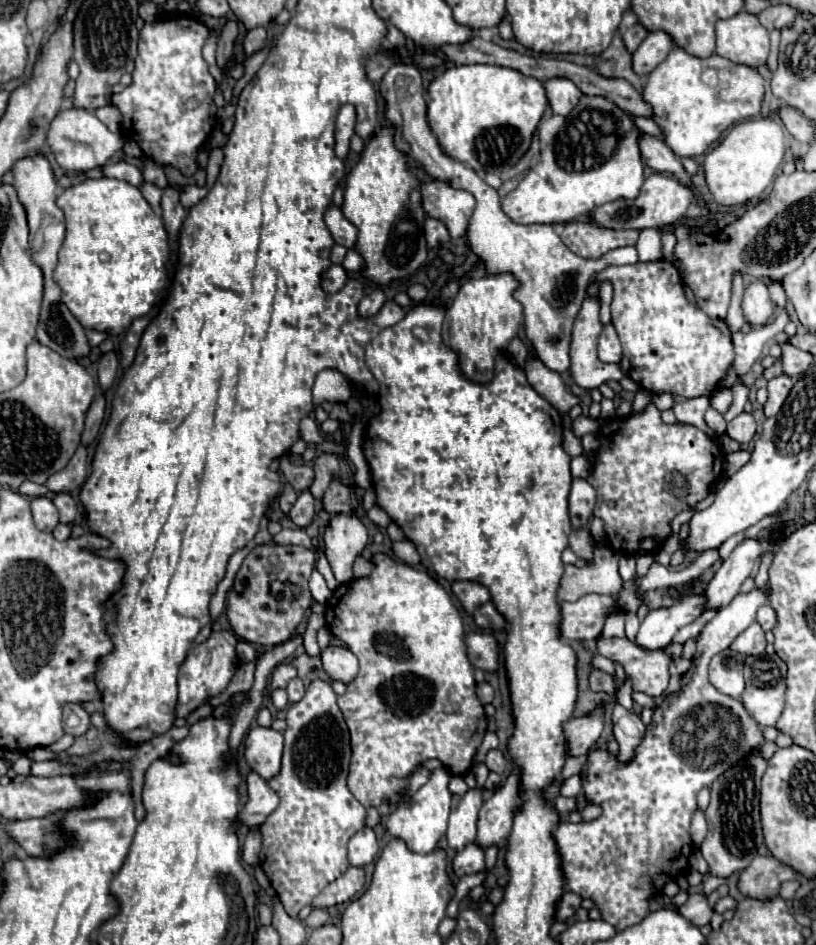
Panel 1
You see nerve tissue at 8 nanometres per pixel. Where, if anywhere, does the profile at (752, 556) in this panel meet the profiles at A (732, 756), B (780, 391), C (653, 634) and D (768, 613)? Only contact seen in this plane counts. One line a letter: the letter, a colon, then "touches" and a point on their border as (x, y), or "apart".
A: touches (729, 603)
B: apart
C: touches (703, 602)
D: apart

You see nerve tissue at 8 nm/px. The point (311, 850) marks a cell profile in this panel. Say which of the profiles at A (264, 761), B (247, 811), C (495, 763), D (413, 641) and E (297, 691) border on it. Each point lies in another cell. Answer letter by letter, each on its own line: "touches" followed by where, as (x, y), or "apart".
A: touches (281, 758)
B: touches (274, 808)
C: apart
D: touches (350, 754)
E: touches (300, 698)

